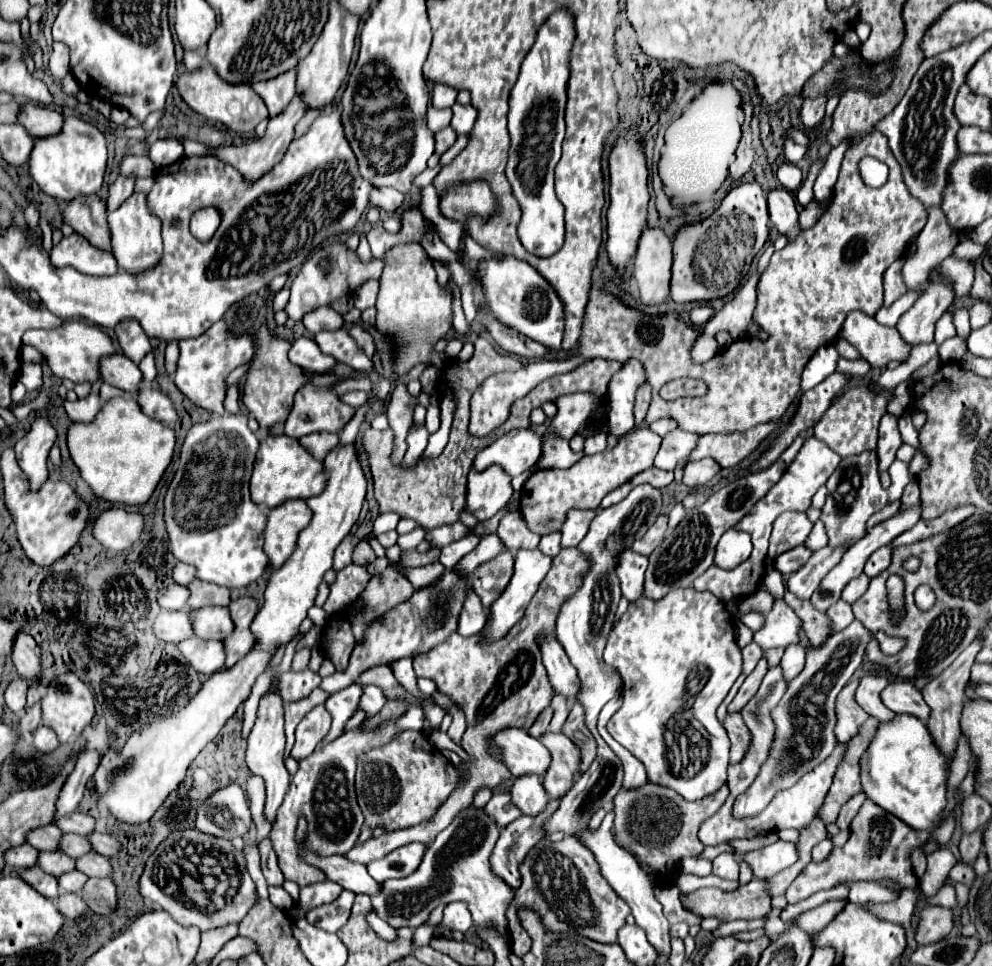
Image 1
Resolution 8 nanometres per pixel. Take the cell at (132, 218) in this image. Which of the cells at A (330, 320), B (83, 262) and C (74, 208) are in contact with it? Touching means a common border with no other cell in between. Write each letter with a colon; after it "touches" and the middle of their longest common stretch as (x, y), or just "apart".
A: apart
B: touches (115, 259)
C: touches (109, 231)

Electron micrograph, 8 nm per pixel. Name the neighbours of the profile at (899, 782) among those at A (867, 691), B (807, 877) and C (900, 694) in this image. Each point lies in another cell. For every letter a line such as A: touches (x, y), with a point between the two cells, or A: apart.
A: touches (890, 720)
B: touches (896, 816)
C: touches (912, 715)

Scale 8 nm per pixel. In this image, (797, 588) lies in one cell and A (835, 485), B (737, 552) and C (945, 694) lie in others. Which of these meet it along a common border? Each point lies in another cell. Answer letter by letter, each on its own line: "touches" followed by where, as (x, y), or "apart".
A: touches (835, 547)
B: apart
C: apart

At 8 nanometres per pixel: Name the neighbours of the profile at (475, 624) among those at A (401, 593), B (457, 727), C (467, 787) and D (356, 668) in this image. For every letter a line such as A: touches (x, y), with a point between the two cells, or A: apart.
A: apart
B: apart
C: touches (468, 636)
D: touches (460, 607)

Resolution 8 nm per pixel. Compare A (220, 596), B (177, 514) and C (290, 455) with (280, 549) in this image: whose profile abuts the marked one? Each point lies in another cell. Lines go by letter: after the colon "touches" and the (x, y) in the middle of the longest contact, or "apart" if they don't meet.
A: apart
B: touches (264, 539)
C: touches (284, 502)

